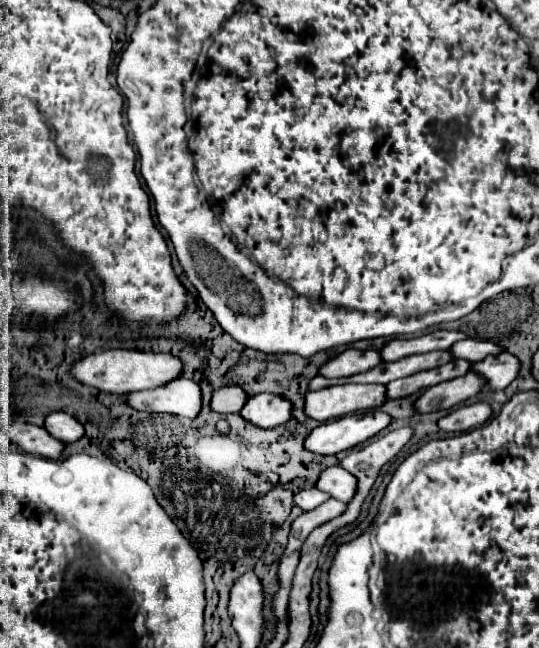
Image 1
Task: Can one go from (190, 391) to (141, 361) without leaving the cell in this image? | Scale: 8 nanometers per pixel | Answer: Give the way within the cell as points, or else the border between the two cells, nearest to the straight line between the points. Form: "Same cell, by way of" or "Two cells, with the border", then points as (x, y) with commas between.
Two cells, with the border (125, 395), (132, 392), (147, 390), (148, 388), (164, 385), (166, 382), (179, 378), (181, 375)

